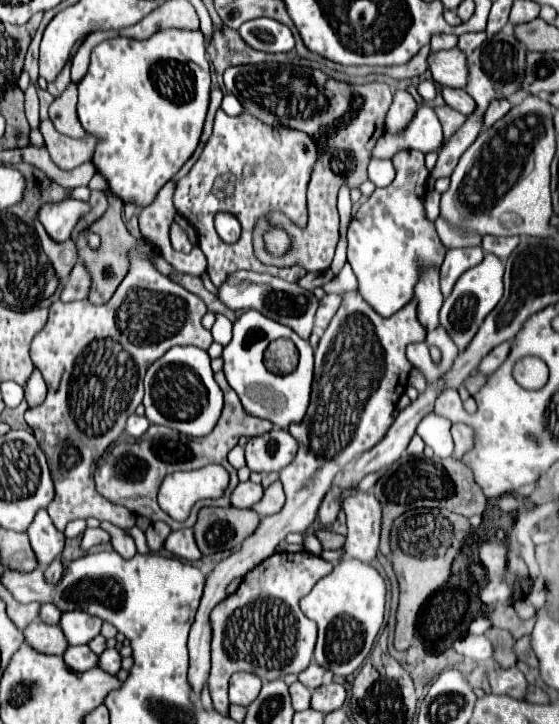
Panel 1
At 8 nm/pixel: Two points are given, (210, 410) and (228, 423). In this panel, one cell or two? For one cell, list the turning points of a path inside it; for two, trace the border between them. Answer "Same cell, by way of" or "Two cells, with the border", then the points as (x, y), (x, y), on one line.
Two cells, with the border (150, 425), (166, 426), (180, 432), (182, 435), (193, 438), (208, 436), (217, 425), (224, 408), (224, 394), (221, 387), (217, 384), (214, 374)

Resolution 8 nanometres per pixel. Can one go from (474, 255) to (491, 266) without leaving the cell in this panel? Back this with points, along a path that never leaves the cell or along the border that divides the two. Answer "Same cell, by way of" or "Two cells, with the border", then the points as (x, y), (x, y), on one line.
Two cells, with the border (445, 298), (449, 297), (461, 274), (464, 274), (469, 268), (480, 264), (486, 253)

